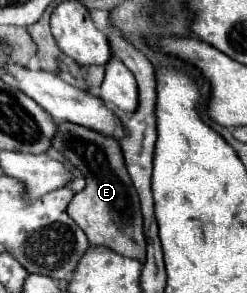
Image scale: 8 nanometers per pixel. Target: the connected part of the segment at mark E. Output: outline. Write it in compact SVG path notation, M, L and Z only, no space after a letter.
M58 123L52 137L52 147L58 149L86 179L86 187L78 191L68 203L68 215L84 229L86 237L94 245L106 245L120 255L146 259L146 241L142 233L142 215L138 207L138 193L130 183L126 163L116 139L110 139L88 127L76 123Z

